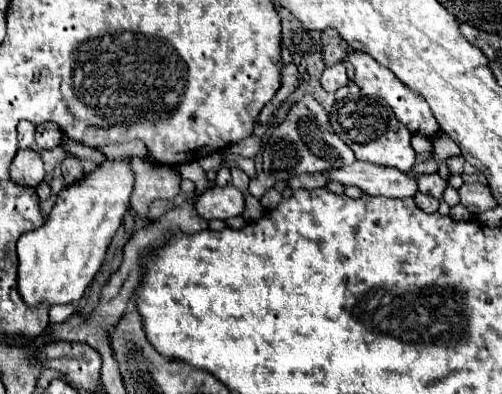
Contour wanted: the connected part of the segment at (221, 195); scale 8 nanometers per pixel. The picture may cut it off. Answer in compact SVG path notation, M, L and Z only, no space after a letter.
M229 184L229 186L213 186L209 190L205 190L203 194L199 194L193 202L195 212L211 222L211 220L227 220L231 216L239 216L243 212L243 196L241 192Z

